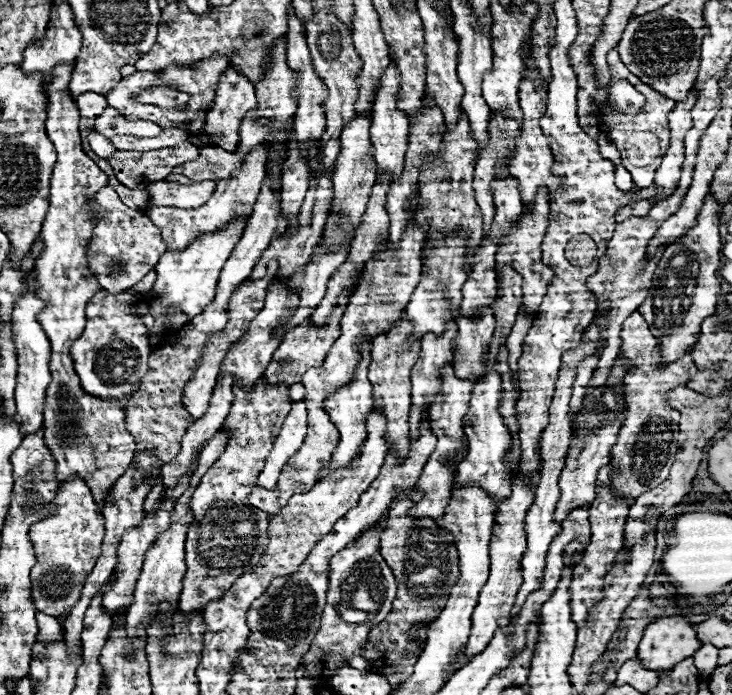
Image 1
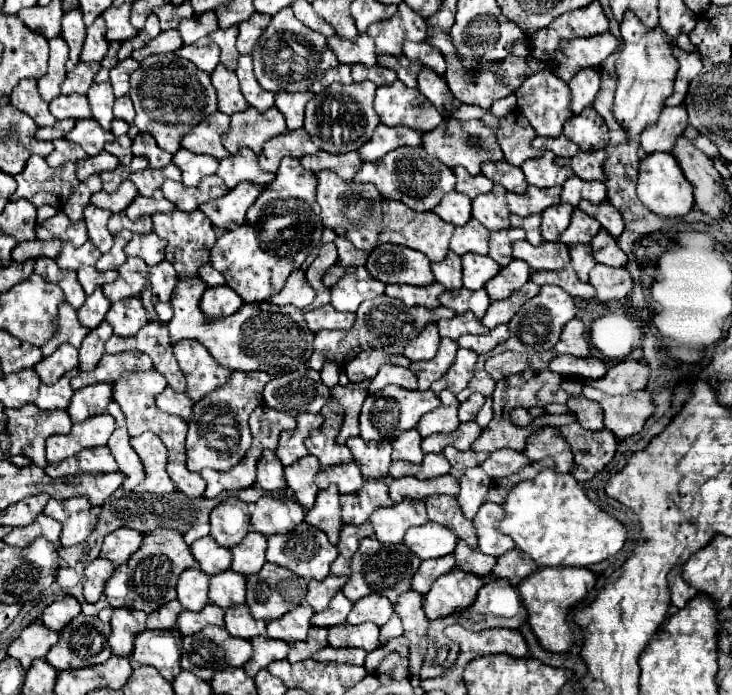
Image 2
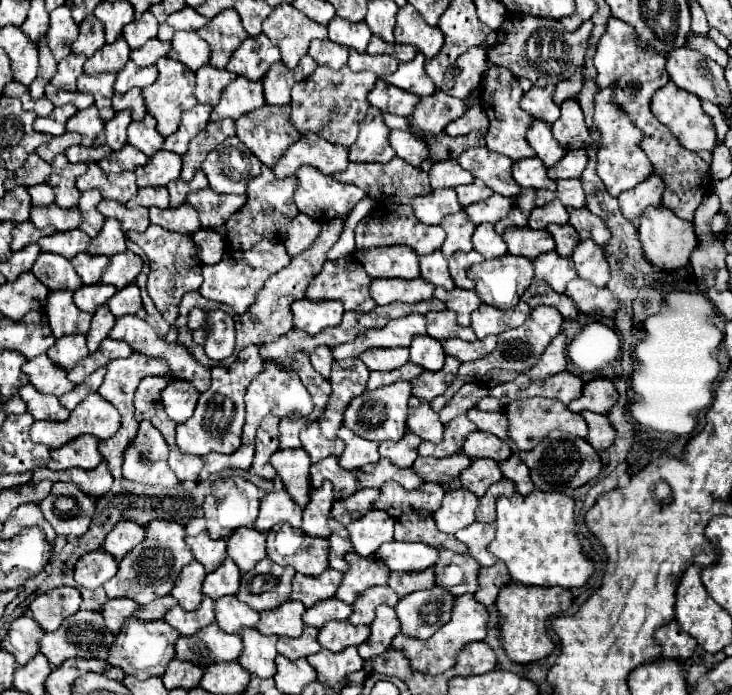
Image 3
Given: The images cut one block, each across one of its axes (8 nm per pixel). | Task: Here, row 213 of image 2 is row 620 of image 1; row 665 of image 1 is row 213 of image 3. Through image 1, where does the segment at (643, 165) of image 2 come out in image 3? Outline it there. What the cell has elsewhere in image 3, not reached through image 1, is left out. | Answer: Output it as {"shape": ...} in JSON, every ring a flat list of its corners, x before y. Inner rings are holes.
{"shape":[[662,204,658,208,646,208,644,214,638,220,638,234,642,242,644,256,662,270,676,270,688,264,692,250,698,246,698,236,694,232,694,224,688,220,680,220,676,212,664,208]]}

